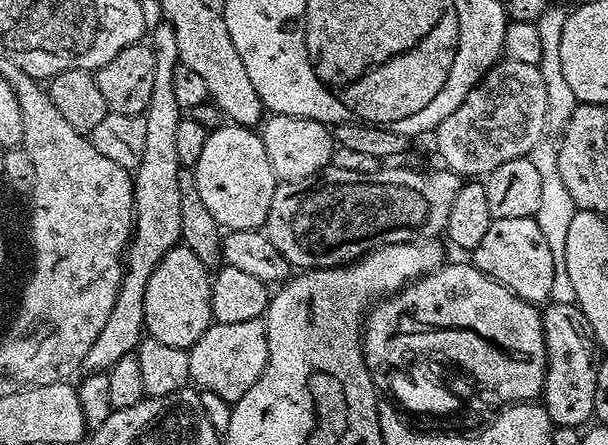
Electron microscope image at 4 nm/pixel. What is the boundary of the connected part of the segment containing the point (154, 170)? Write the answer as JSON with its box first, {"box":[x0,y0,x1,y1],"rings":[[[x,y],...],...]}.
{"box":[85,22,181,370],"rings":[[[160,22],[150,33],[149,43],[155,49],[155,65],[157,70],[153,74],[153,98],[149,98],[149,106],[145,113],[145,155],[141,162],[133,169],[135,181],[135,227],[131,229],[131,242],[125,253],[125,267],[123,281],[117,290],[117,302],[113,302],[113,310],[97,334],[97,342],[89,346],[85,364],[91,370],[106,370],[114,366],[117,358],[134,353],[138,349],[139,341],[144,339],[145,329],[145,286],[149,282],[149,274],[157,266],[157,262],[170,248],[176,247],[181,240],[181,186],[177,183],[177,174],[180,170],[177,158],[176,135],[177,126],[181,119],[181,109],[177,106],[177,97],[173,94],[173,70],[179,63],[179,51],[177,50],[177,34],[173,32],[170,24]]]}

